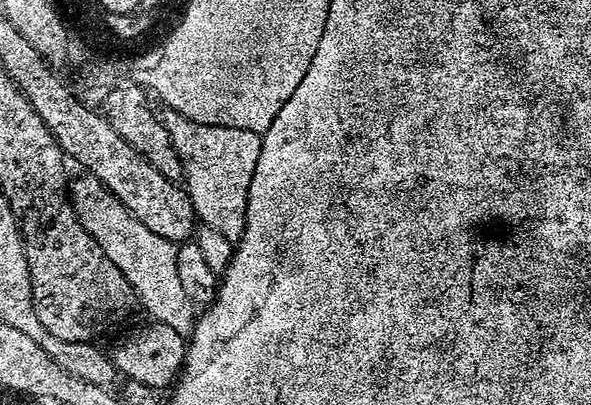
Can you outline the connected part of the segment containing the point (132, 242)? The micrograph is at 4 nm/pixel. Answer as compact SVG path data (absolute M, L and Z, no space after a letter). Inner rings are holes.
M80 174L73 184L71 181L70 199L76 219L92 235L94 242L102 246L106 258L110 258L110 262L122 270L126 282L130 282L139 307L144 307L152 315L149 317L153 321L172 326L183 334L191 333L198 312L178 278L177 245L166 238L158 238L154 230L146 230L146 226L142 226L142 222L138 222L138 218L134 218L126 206L116 201L96 176Z

